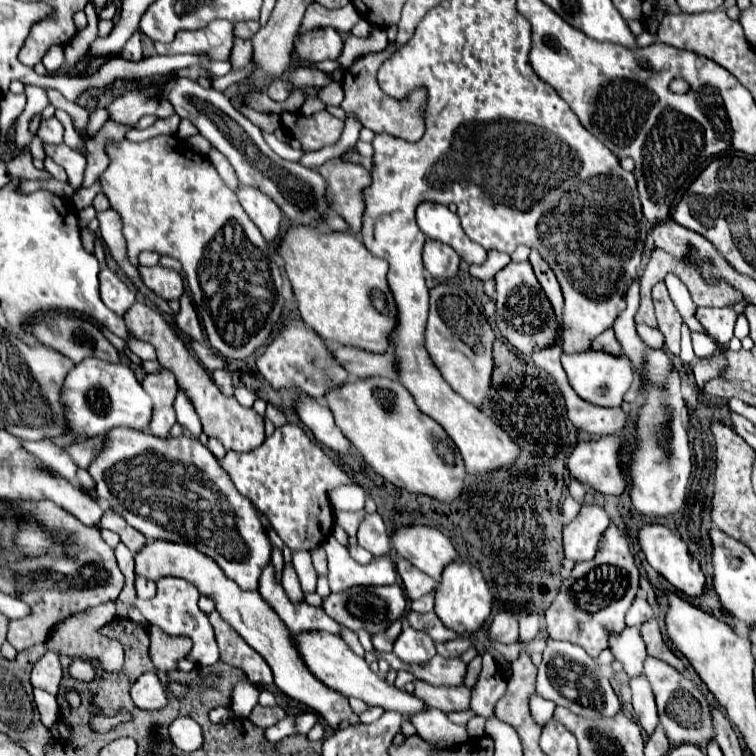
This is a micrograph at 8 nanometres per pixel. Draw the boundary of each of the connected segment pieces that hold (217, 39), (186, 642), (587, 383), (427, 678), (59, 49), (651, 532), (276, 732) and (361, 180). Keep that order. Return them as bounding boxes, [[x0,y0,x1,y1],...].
[[156,20,232,60],[148,626,192,672],[562,350,632,406],[416,656,466,688],[42,46,64,74],[638,524,704,596],[264,716,294,744],[316,154,372,234]]

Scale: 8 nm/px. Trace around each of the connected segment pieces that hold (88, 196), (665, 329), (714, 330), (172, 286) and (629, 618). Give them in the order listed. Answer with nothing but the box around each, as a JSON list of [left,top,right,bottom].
[[71,182,100,210],[652,282,682,352],[696,308,736,344],[138,266,184,302],[626,596,654,626]]

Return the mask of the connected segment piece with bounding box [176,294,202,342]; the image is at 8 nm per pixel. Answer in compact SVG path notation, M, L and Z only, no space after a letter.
M186 294L180 298L180 312L176 314L176 326L182 332L186 332L190 338L194 338L196 342L202 342L202 328L200 328L198 316L196 316L192 302Z

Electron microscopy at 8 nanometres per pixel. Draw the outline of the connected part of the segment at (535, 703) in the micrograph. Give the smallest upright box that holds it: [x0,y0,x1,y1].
[530,694,556,728]

